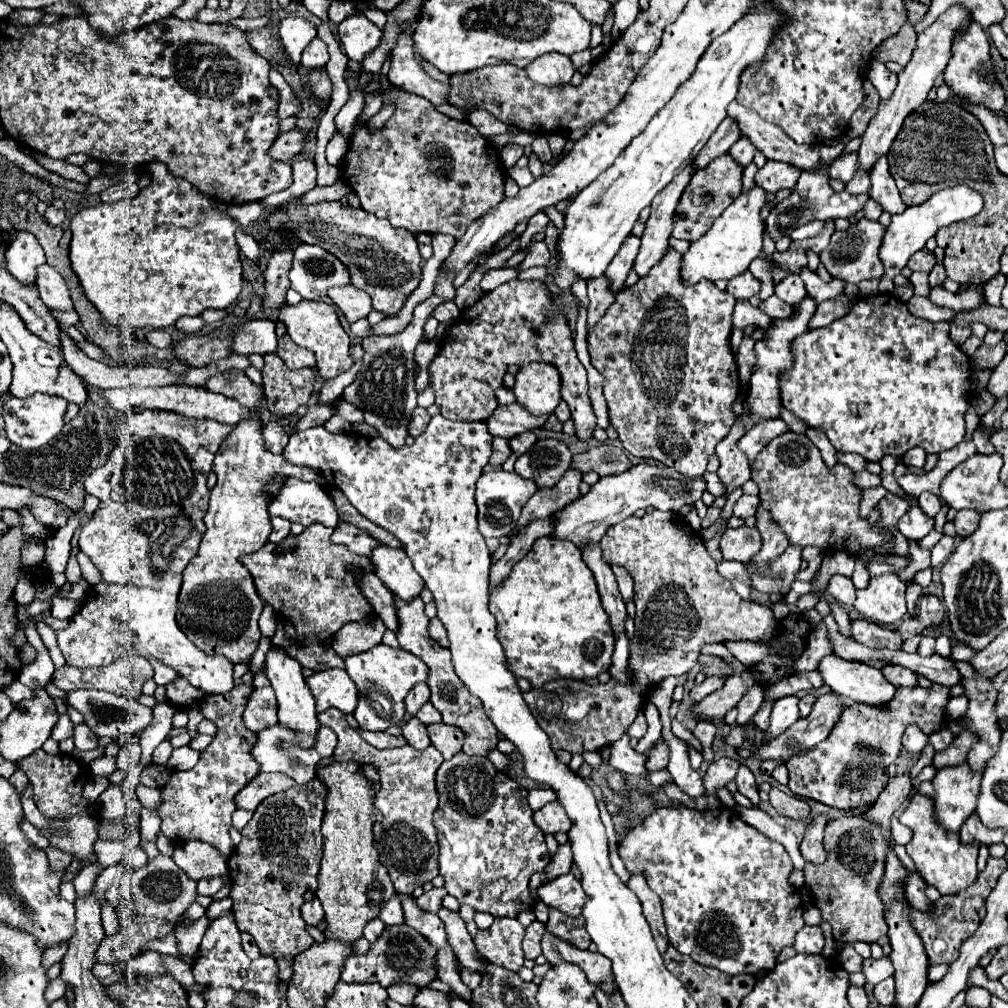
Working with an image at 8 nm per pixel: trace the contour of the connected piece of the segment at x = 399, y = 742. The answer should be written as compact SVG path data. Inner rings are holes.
M392 726L384 732L368 732L368 730L362 730L358 728L356 730L368 744L376 746L376 748L396 748L396 746L404 746L406 740L402 736L402 730L400 726Z

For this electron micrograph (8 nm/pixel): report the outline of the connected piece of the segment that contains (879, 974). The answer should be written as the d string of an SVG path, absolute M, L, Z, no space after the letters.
M868 958L862 964L862 974L868 978L870 984L878 984L878 982L886 980L888 976L892 976L894 968L892 968L892 962L888 958L880 958L880 960Z

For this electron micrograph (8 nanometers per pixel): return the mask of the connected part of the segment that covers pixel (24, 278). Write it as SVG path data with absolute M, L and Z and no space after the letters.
M16 230L16 240L6 252L8 272L20 282L32 284L36 280L36 266L42 262L46 262L46 258L36 236L28 230Z

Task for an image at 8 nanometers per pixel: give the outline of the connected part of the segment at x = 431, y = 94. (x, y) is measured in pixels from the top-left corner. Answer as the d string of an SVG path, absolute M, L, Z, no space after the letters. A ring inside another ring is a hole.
M402 34L398 38L396 48L392 50L392 64L388 70L388 80L394 86L400 86L412 94L428 98L434 106L448 104L448 90L450 84L440 84L432 80L428 74L424 74L420 62L416 60L416 54L412 50L412 36Z

